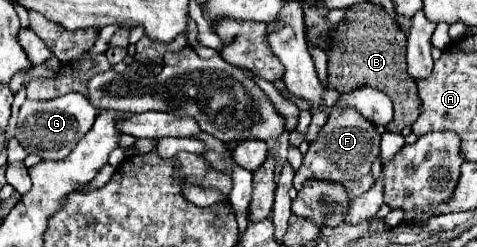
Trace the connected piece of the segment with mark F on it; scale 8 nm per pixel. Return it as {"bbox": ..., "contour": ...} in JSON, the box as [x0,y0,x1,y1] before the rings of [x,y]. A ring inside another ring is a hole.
{"bbox":[293,108,381,190],"contour":[[[333,108],[325,126],[319,132],[319,138],[309,146],[301,168],[295,174],[293,186],[299,190],[305,180],[327,180],[345,184],[347,180],[357,180],[371,172],[371,164],[379,158],[381,134],[375,130],[373,122],[365,120],[353,108]]]}

